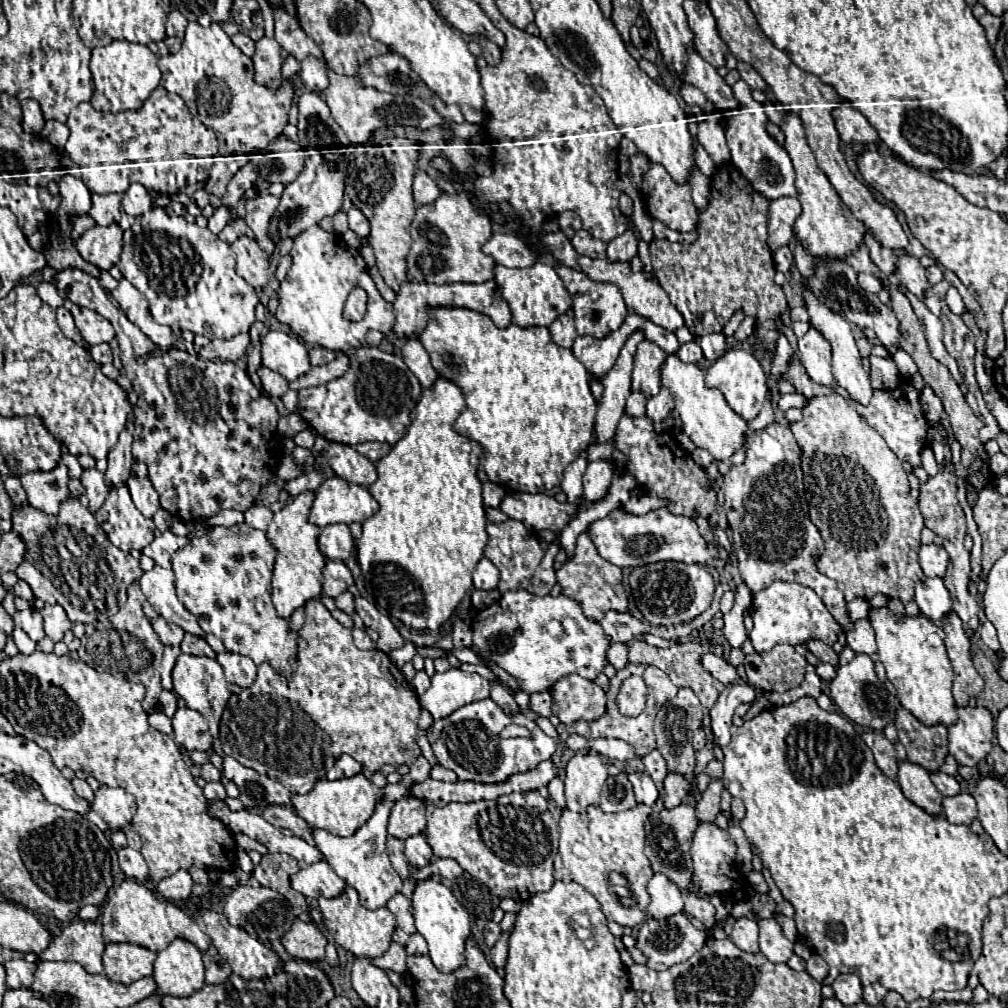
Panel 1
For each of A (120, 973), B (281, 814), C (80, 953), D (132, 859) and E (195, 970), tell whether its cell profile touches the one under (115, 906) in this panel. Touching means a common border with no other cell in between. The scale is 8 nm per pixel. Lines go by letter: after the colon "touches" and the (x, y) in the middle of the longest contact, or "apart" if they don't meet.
A: touches (133, 943)
B: apart
C: touches (101, 931)
D: touches (135, 880)
E: touches (187, 941)

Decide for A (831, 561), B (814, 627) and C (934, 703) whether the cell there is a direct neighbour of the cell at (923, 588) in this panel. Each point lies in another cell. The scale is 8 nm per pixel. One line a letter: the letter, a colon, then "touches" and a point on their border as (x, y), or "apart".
A: touches (915, 586)
B: apart
C: touches (929, 618)

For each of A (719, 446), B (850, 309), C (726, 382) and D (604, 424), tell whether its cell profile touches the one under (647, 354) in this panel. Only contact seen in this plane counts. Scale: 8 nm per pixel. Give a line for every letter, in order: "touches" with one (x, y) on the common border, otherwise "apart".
A: touches (659, 369)
B: apart
C: apart
D: touches (631, 363)

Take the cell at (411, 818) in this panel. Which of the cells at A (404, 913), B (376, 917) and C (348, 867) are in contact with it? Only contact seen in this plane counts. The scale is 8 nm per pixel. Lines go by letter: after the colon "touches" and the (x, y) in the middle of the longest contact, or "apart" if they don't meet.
A: apart
B: apart
C: touches (389, 814)

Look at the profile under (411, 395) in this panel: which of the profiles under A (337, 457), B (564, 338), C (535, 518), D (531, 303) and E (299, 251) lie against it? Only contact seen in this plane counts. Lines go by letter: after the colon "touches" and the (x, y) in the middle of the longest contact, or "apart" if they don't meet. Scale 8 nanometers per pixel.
A: touches (342, 443)
B: apart
C: apart
D: apart
E: touches (355, 348)

